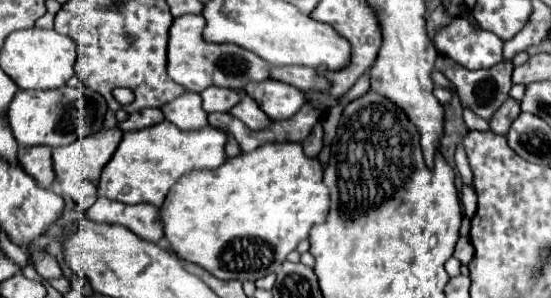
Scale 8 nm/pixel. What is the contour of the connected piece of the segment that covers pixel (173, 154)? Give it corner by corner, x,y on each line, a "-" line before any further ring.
163,121
147,129
125,133
115,155
107,163
99,179
99,195
123,203
151,203
161,207
175,181
191,169
215,169
225,163
227,133
211,125
197,131
181,131
173,123

